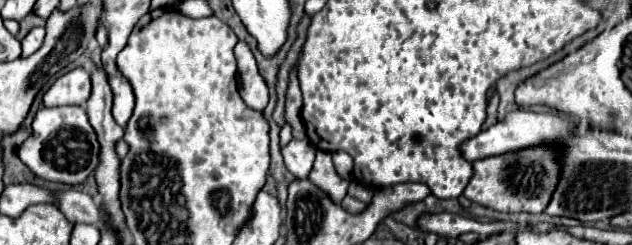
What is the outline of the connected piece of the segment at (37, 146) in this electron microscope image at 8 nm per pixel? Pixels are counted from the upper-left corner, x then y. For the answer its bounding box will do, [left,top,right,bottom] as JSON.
[18,105,100,185]

